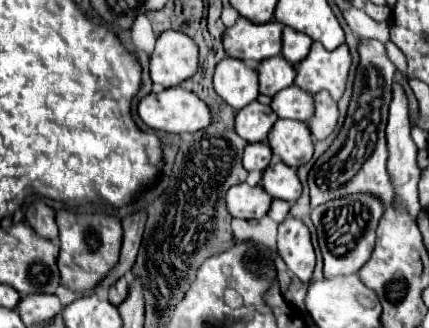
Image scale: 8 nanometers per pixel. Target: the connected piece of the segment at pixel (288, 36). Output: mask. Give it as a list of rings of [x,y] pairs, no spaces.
[[[284,26],[284,30],[282,30],[282,56],[290,64],[298,64],[308,54],[310,46],[312,46],[312,40],[306,34]]]

